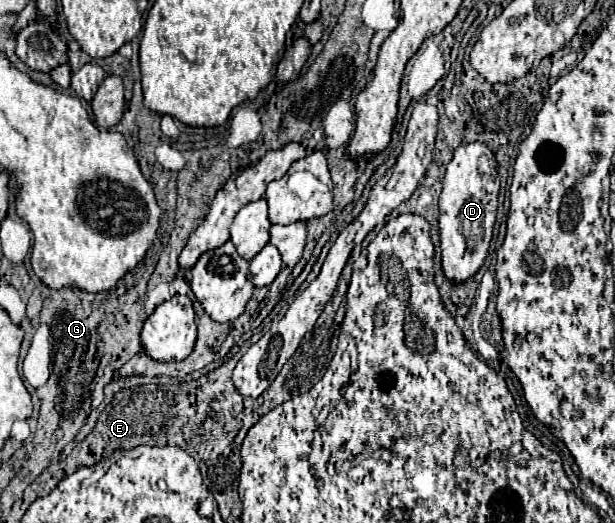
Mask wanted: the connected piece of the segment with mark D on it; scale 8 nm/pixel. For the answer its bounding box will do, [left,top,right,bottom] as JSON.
[439,143,497,285]

